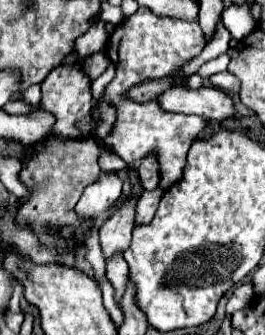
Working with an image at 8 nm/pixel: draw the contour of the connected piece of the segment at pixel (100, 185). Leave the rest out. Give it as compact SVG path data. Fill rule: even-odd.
M99 170L99 178L83 190L75 210L81 218L95 218L105 212L122 193L123 180L117 172Z

